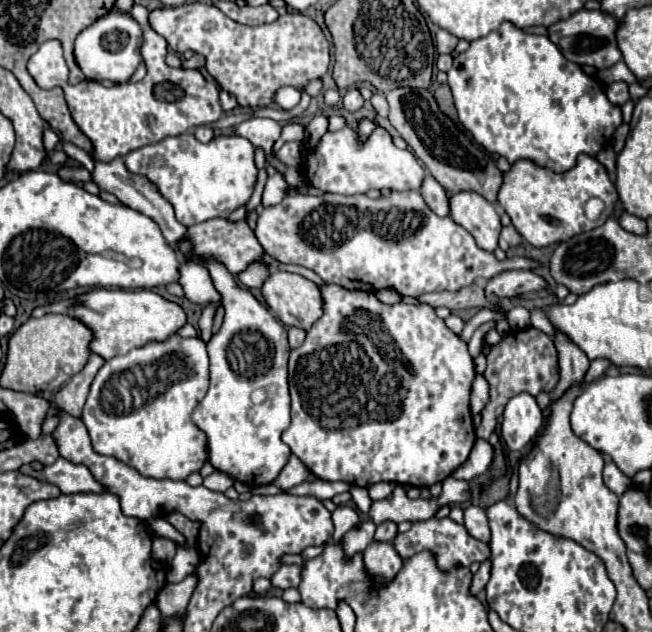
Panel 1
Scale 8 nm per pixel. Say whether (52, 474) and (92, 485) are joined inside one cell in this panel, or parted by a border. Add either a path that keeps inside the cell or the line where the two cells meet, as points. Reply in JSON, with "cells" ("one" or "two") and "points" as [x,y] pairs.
{"cells":"one","points":[[58,480]]}

